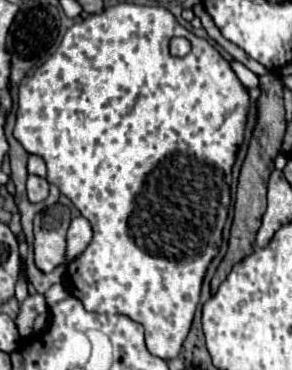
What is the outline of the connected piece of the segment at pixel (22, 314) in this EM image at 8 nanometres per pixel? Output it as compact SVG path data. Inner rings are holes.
M33 296L33 298L27 298L23 304L21 304L21 310L17 314L17 330L21 334L21 338L29 340L33 336L33 322L39 314L47 312L47 304L45 304L45 298L43 296Z

